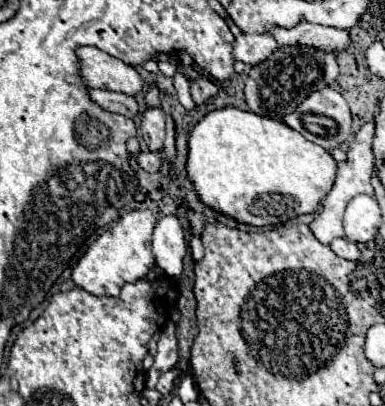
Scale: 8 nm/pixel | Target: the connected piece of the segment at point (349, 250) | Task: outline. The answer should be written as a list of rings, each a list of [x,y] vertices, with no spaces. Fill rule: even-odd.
[[[335,238],[329,246],[331,246],[331,250],[333,250],[337,256],[347,258],[347,260],[357,260],[357,258],[361,256],[357,244],[351,242],[351,240],[347,240],[347,238]]]

